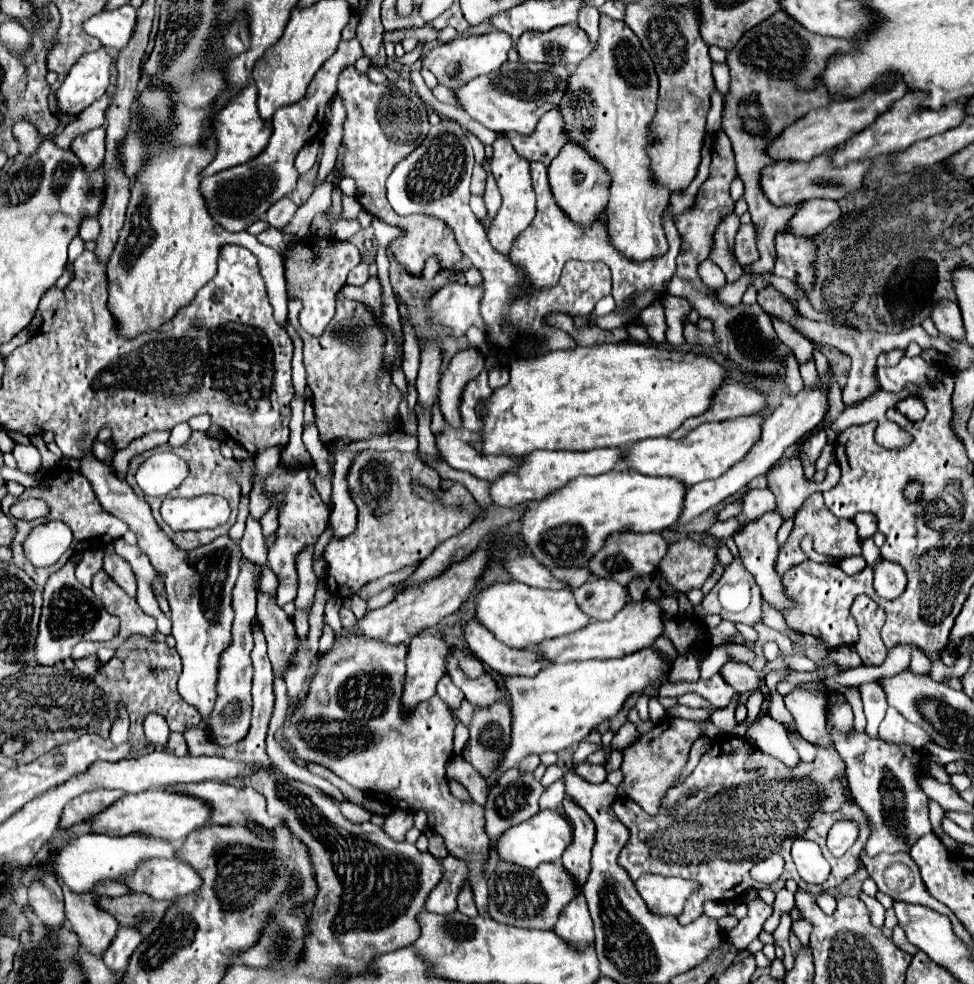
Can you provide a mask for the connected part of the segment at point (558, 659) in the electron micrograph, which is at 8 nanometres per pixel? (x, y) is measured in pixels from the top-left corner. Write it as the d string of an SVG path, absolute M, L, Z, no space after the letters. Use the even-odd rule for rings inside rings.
M628 600L626 606L606 622L590 622L586 628L572 632L570 636L560 636L554 640L544 640L538 646L540 654L556 664L566 662L582 662L582 660L608 660L622 658L626 654L634 654L642 648L648 648L662 634L662 610L652 600Z

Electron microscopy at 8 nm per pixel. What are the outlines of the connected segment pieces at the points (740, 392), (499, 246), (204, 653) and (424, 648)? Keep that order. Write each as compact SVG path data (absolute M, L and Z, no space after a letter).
M724 382L722 388L714 392L714 400L710 402L710 408L702 416L694 416L682 422L682 426L674 430L670 438L678 440L704 422L722 422L738 416L758 414L760 410L764 410L764 406L766 406L766 396L760 390L744 386L740 382Z
M498 134L494 140L494 156L492 156L492 172L496 182L500 182L500 192L502 192L502 208L498 210L498 216L494 218L490 230L488 230L488 240L492 244L494 250L508 254L514 238L528 228L528 224L534 218L534 206L536 206L536 196L532 190L532 182L530 182L530 166L528 162L518 156L508 140L506 134Z
M88 454L88 458L82 458L80 472L90 480L102 508L108 510L112 516L124 520L138 536L138 548L150 556L156 574L164 578L164 588L172 610L172 636L176 638L176 650L184 664L178 680L178 692L190 706L200 712L206 728L206 738L214 742L208 728L208 718L214 708L214 700L218 698L216 686L220 654L226 650L226 646L230 646L232 640L234 610L230 608L230 604L232 588L240 572L240 544L234 542L230 536L218 536L216 542L204 544L202 548L192 548L192 552L182 552L182 548L178 548L156 524L150 506L142 498L138 498L126 482L116 478L112 466Z
M418 634L410 640L406 656L406 682L402 712L410 714L416 704L436 694L436 684L444 676L444 660L450 646L434 634Z

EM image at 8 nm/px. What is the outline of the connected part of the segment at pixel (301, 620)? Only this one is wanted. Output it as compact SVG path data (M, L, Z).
M296 608L296 612L293 617L294 626L296 628L299 640L303 643L307 641L309 626L308 626L308 610L300 610Z

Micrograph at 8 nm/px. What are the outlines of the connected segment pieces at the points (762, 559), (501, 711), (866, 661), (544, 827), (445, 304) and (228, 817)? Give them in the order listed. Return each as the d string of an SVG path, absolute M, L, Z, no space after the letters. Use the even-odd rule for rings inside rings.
M772 510L772 512L766 512L762 514L760 518L756 520L750 520L750 522L744 522L736 534L734 534L734 542L740 550L740 558L742 563L746 566L746 570L754 576L756 584L760 587L761 594L778 610L778 612L784 612L786 608L790 608L792 600L784 594L782 590L782 582L780 582L780 576L776 574L774 570L774 562L776 562L776 556L778 556L778 542L776 542L776 532L778 528L782 526L782 514L778 510Z
M462 700L462 704L452 710L454 716L468 724L468 730L470 730L470 740L468 744L464 746L464 752L462 752L462 758L466 762L470 762L484 778L492 776L494 774L494 768L498 764L498 760L502 758L502 752L506 750L508 742L510 742L510 726L512 726L512 716L510 716L510 706L508 702L498 702L498 704L492 704L490 708L474 708L474 704L470 704L468 700Z
M866 594L856 596L852 604L852 616L856 618L859 640L856 652L862 660L862 666L878 666L886 660L886 646L880 638L880 628L885 622L885 611Z
M544 810L532 816L530 820L508 828L496 842L496 850L502 862L510 862L528 870L534 870L542 862L554 862L572 842L572 826L558 810Z
M466 282L446 284L430 298L432 318L436 318L438 324L448 326L454 338L464 336L470 326L476 326L482 332L486 332L486 324L482 324L480 314L482 296L484 296L482 284L476 286L468 286Z
M208 780L202 784L184 784L184 788L168 788L168 790L184 792L184 796L194 796L194 798L202 800L206 806L210 806L210 810L212 810L210 822L214 822L214 824L244 822L248 818L254 818L264 828L274 828L282 822L278 818L268 816L264 796L258 794L252 786L238 790L234 786L214 784Z

